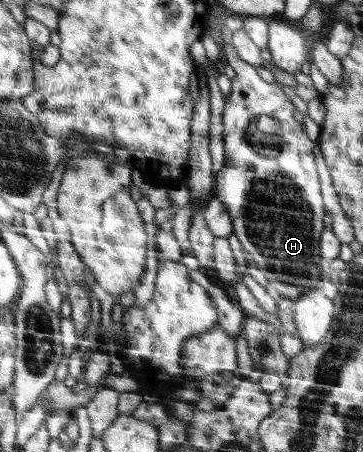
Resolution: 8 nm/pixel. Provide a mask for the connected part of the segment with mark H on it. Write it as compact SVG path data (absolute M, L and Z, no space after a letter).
M220 25L220 33L223 39L224 55L226 55L227 64L234 69L236 76L231 79L232 89L230 95L225 100L222 123L223 144L225 151L224 167L220 169L218 181L214 182L215 194L228 211L232 220L233 233L239 239L244 251L248 251L254 260L254 264L260 269L266 271L266 279L269 281L267 288L276 296L287 297L294 301L296 298L302 297L306 290L318 288L318 279L320 279L320 250L319 243L321 233L324 229L328 229L328 211L324 207L324 197L322 197L322 185L320 185L320 173L316 167L316 157L314 157L314 147L318 141L312 141L306 133L304 122L300 122L300 107L296 107L296 103L292 103L292 95L288 95L288 91L284 91L283 85L268 83L260 78L260 66L254 67L245 61L242 61L232 45L232 34L226 25Z

